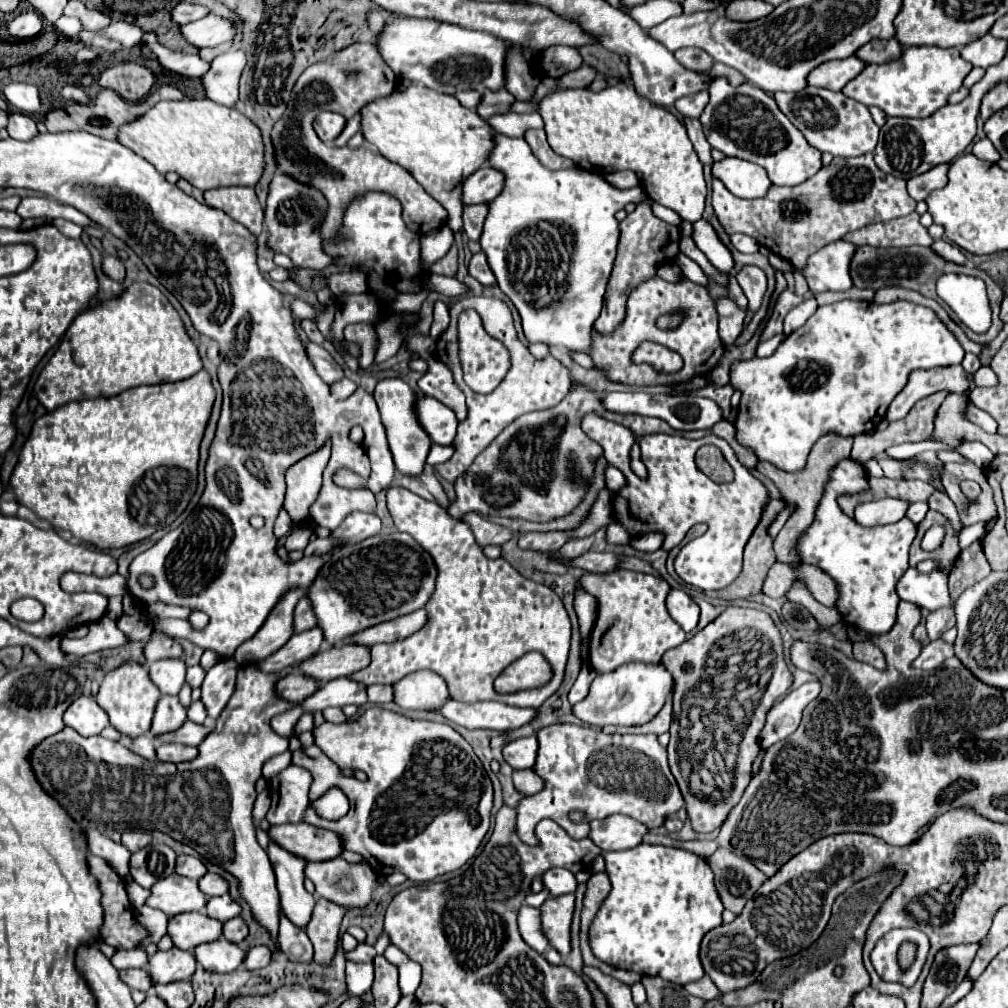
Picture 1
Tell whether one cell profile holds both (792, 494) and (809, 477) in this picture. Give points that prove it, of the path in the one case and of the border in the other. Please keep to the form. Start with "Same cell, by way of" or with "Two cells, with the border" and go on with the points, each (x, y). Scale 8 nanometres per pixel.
Same cell, by way of (802, 488)

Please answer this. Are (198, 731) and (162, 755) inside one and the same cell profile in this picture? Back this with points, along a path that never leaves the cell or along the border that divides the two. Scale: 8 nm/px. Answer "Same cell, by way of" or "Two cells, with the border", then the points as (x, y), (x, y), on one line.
Two cells, with the border (157, 744), (178, 743), (188, 746), (197, 746)

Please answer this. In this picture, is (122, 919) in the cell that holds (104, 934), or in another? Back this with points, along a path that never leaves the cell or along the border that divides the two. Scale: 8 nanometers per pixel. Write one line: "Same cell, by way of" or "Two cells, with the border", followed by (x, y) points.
Same cell, by way of (115, 930)

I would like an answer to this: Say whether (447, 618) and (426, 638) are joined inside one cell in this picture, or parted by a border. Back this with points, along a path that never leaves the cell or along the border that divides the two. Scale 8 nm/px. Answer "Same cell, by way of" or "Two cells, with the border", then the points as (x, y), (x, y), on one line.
Same cell, by way of (433, 628)

